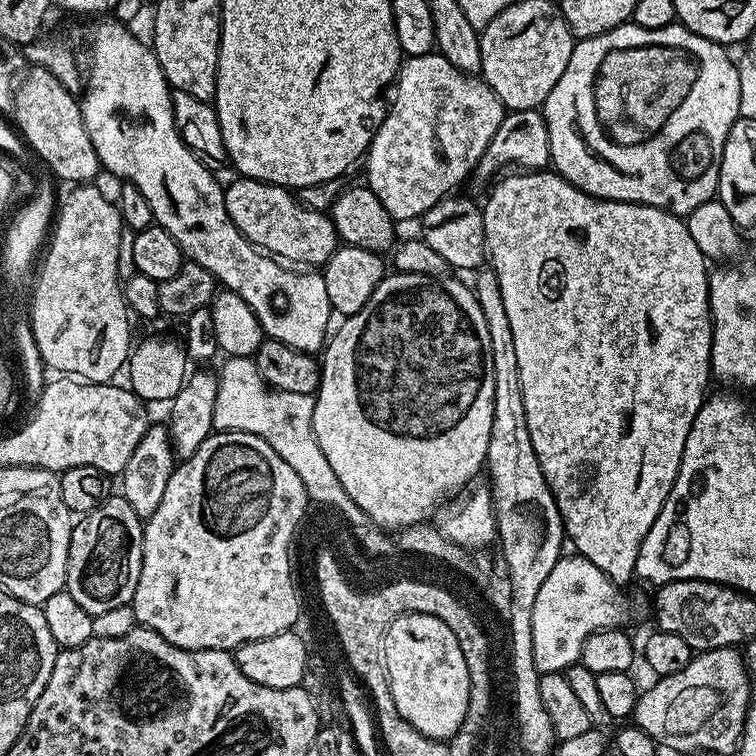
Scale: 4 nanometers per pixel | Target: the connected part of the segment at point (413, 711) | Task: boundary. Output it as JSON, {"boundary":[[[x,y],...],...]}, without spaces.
{"boundary":[[[404,612],[394,618],[394,622],[390,622],[382,647],[384,668],[388,671],[388,685],[398,713],[422,734],[443,742],[450,741],[466,718],[467,702],[470,698],[470,676],[467,674],[466,661],[450,626],[446,626],[446,622],[442,622],[442,618],[437,616]]]}

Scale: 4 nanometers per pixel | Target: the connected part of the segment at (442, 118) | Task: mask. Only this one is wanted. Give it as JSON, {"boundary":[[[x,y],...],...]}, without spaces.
{"boundary":[[[435,51],[427,52],[421,56],[409,56],[401,63],[399,73],[394,81],[394,89],[392,100],[387,105],[384,113],[384,121],[378,126],[378,130],[374,134],[374,138],[370,142],[368,151],[363,157],[362,165],[364,164],[364,176],[366,186],[378,198],[378,202],[382,202],[382,206],[386,206],[386,210],[392,216],[393,221],[401,222],[400,220],[419,221],[426,210],[430,210],[430,206],[434,206],[438,201],[445,199],[449,194],[455,193],[456,188],[469,175],[475,173],[476,164],[482,158],[482,154],[486,154],[486,150],[490,146],[490,142],[494,138],[494,134],[498,134],[498,126],[502,126],[506,109],[504,104],[498,98],[498,94],[494,94],[494,90],[490,90],[490,86],[483,78],[476,74],[469,74],[458,70],[454,66],[450,66],[450,62],[446,62],[446,58],[437,54]]]}

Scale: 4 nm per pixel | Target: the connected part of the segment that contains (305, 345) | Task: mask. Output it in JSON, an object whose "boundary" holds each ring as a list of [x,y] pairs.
{"boundary":[[[115,18],[101,20],[104,21],[92,32],[92,69],[86,72],[80,100],[86,134],[90,134],[90,142],[94,142],[101,169],[121,176],[121,181],[142,190],[146,202],[150,202],[153,221],[174,237],[187,259],[206,266],[227,291],[236,292],[244,299],[264,327],[265,337],[303,352],[319,353],[330,335],[328,323],[334,319],[323,275],[316,270],[300,271],[285,266],[279,259],[258,250],[237,230],[224,205],[224,188],[212,177],[215,176],[213,169],[207,168],[176,133],[172,92],[155,51],[145,41],[144,45],[128,29],[131,27],[127,23]]]}

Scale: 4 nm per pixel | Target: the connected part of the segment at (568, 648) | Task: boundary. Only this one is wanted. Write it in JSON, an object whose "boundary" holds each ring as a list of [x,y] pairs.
{"boundary":[[[579,554],[561,555],[560,561],[550,570],[532,611],[532,645],[534,666],[540,673],[564,672],[577,663],[582,646],[590,634],[607,628],[627,625],[628,600],[623,596],[621,585],[602,574],[594,562]]]}

